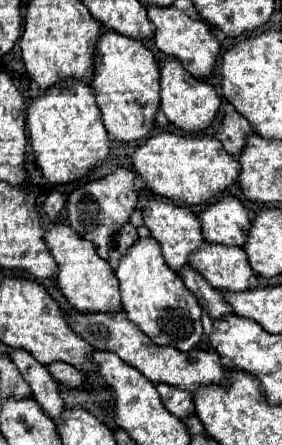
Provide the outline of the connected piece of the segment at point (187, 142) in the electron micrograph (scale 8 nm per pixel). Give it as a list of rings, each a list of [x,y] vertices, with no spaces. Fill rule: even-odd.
[[[160,132],[136,146],[132,154],[134,170],[142,176],[146,186],[160,196],[200,204],[218,192],[224,192],[240,174],[236,158],[222,148],[222,142],[210,134],[178,134]]]

